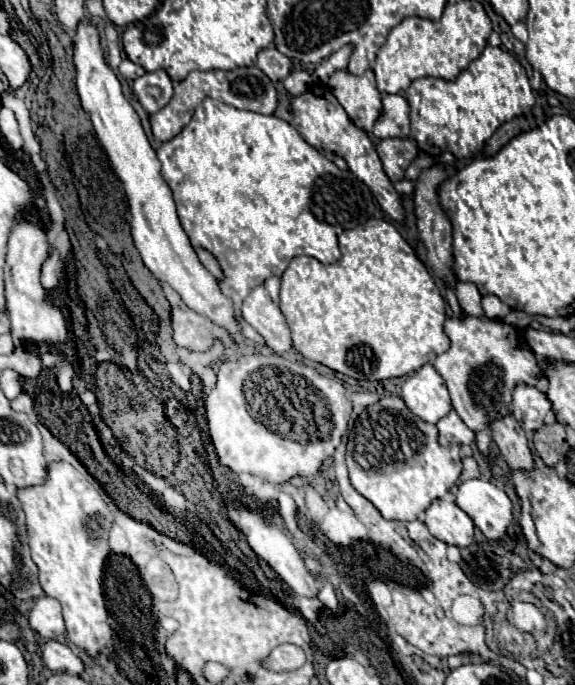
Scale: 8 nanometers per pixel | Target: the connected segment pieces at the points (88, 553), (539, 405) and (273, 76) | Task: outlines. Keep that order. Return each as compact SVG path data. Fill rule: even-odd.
M56 462L48 472L50 476L42 488L18 490L26 512L32 560L38 566L44 592L62 604L70 642L80 648L88 660L94 660L102 648L112 644L102 588L104 560L112 552L108 546L112 514L96 488L72 464Z
M518 384L512 392L512 412L526 432L534 432L544 424L546 412L552 408L550 400L536 386Z
M268 46L268 48L264 48L262 52L258 52L256 66L258 66L272 82L284 80L284 78L290 74L290 70L292 70L290 58L286 58L284 54L280 54L274 46Z

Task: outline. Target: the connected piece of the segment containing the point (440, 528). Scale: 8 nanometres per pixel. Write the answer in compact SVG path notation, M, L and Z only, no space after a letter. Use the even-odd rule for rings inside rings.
M434 500L426 508L426 520L430 534L446 544L458 548L470 546L474 540L474 522L472 518L458 508L458 504L448 500Z

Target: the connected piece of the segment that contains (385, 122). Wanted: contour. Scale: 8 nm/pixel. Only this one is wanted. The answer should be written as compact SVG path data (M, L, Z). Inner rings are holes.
M382 94L382 114L372 134L376 138L404 138L410 134L410 106L404 94Z

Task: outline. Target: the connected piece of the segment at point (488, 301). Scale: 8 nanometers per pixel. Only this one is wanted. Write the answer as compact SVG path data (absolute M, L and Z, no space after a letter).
M492 294L482 296L482 308L489 319L502 319L512 310L508 304L504 304L498 296L492 296Z

